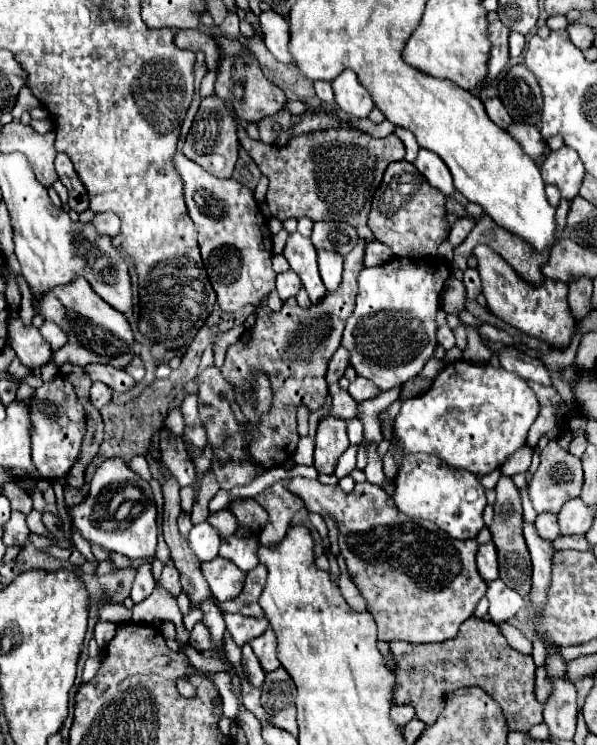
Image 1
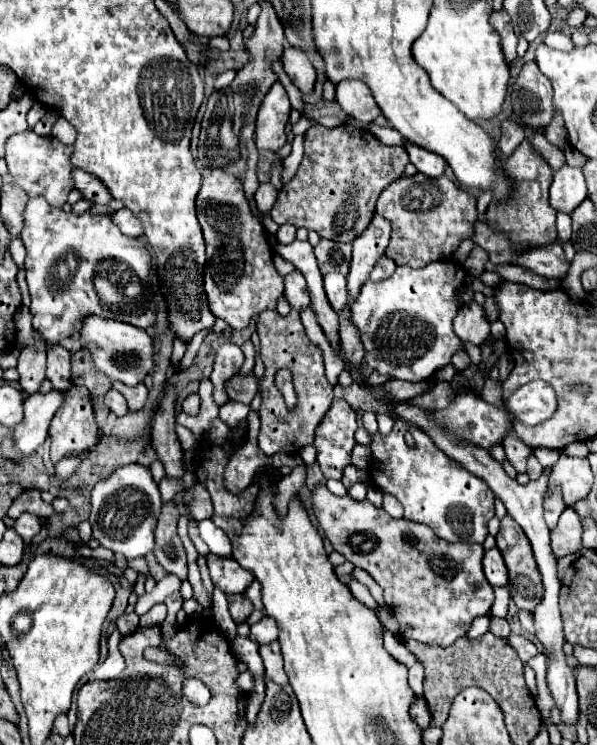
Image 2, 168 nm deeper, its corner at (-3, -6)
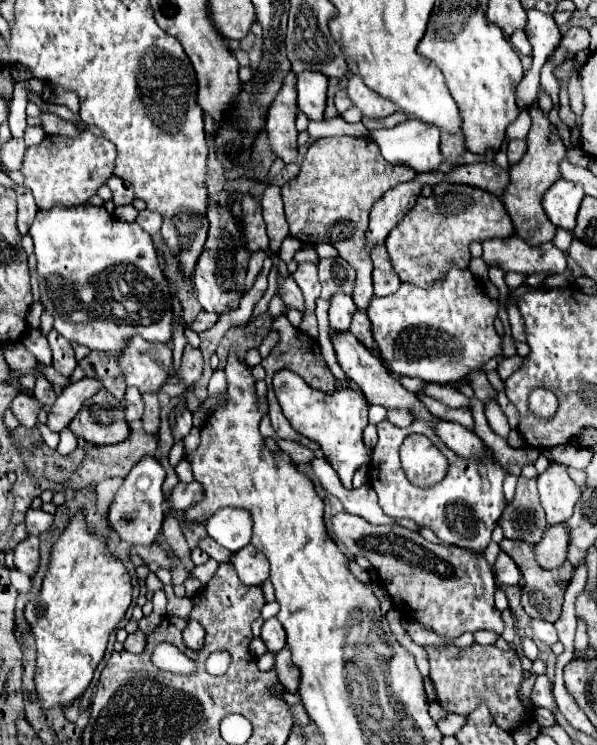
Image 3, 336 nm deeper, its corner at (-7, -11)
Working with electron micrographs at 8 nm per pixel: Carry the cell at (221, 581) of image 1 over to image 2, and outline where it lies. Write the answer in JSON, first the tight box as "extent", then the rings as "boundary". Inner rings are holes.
{"extent":[207,555,255,595],"boundary":[[[207,555],[207,567],[213,585],[217,585],[225,595],[243,593],[255,579],[251,571],[245,571],[233,557],[217,559],[217,555]]]}

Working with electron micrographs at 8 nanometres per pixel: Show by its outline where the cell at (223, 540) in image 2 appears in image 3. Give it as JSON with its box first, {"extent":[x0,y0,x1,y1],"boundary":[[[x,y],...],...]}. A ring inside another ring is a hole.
{"extent":[205,506,253,552],"boundary":[[[225,506],[205,520],[207,536],[231,552],[237,552],[251,542],[251,528],[253,520],[245,508]]]}

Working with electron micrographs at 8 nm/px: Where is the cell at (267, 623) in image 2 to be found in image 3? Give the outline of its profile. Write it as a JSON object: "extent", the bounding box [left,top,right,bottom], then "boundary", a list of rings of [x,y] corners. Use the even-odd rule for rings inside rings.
{"extent":[261,618,287,652],"boundary":[[[269,618],[263,624],[263,628],[261,628],[261,640],[269,648],[269,652],[279,652],[279,650],[283,650],[287,646],[285,630],[283,630],[283,626],[281,626],[281,622],[277,618]]]}

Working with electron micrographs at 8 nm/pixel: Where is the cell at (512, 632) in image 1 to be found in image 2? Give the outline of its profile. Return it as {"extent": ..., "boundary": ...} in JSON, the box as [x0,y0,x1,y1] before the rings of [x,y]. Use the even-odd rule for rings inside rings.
{"extent":[489,617,511,637],"boundary":[[[491,617],[491,629],[489,629],[493,635],[497,637],[509,637],[511,633],[511,627],[505,619],[497,619],[497,617]]]}

